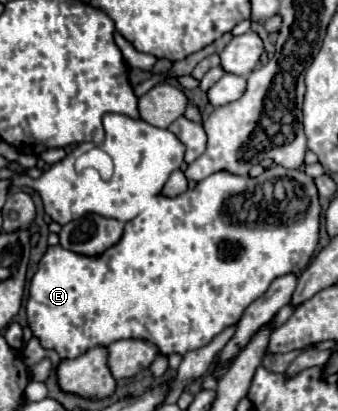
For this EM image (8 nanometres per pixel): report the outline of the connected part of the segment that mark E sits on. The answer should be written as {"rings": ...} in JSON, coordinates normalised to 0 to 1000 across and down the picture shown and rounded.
{"rings":[[[802,404],[760,433],[648,418],[648,423],[624,423],[624,433],[607,433],[601,443],[583,443],[565,462],[553,462],[547,472],[536,472],[524,482],[482,482],[470,472],[470,477],[453,477],[447,491],[453,496],[435,511],[423,511],[423,521],[411,521],[405,530],[393,530],[370,545],[364,579],[328,608],[317,608],[305,623],[246,628],[234,618],[210,618],[204,608],[186,608],[180,599],[145,599],[139,603],[133,623],[115,637],[115,657],[92,676],[86,725],[80,725],[80,745],[74,745],[80,749],[80,779],[86,779],[86,793],[98,803],[98,818],[109,818],[121,827],[127,847],[163,852],[180,871],[228,871],[228,866],[240,866],[246,856],[257,856],[281,842],[322,842],[328,832],[346,832],[346,827],[364,827],[364,822],[435,827],[447,837],[459,837],[476,852],[476,861],[488,861],[488,866],[500,866],[506,856],[553,861],[565,852],[601,847],[648,808],[689,793],[713,774],[719,754],[754,725],[766,725],[790,710],[790,701],[802,696],[802,686],[814,676],[825,676],[837,667],[855,667],[855,662],[861,667],[891,667],[908,652],[908,642],[920,637],[920,623],[932,618],[932,603],[944,594],[944,526],[950,526],[944,472],[938,472],[926,433],[908,428],[891,414]]]}

